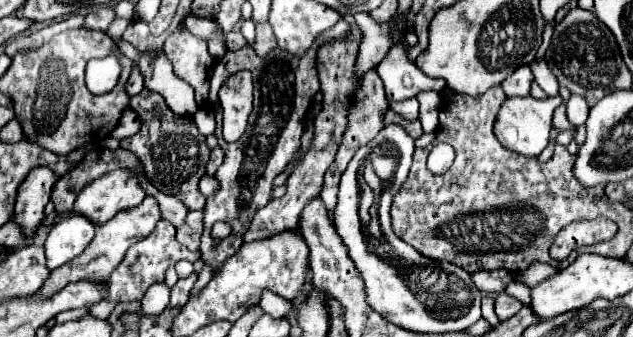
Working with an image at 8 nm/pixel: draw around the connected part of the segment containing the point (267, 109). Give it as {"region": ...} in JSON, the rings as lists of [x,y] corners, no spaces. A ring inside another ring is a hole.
{"region":[[[340,20],[336,30],[330,30],[330,36],[328,34],[320,36],[302,58],[296,58],[280,48],[272,50],[266,58],[260,58],[254,54],[254,50],[250,46],[244,46],[236,52],[228,50],[225,54],[228,58],[223,57],[215,67],[210,76],[208,102],[213,104],[212,108],[215,110],[214,134],[218,138],[218,146],[226,152],[226,160],[214,174],[220,188],[212,196],[206,198],[204,234],[202,234],[202,244],[200,244],[202,260],[204,260],[204,264],[212,266],[212,270],[218,270],[218,266],[222,266],[222,262],[226,262],[226,258],[232,258],[238,252],[238,248],[242,246],[242,236],[248,230],[256,210],[260,206],[266,206],[270,200],[270,190],[272,190],[274,178],[284,170],[284,166],[290,162],[292,154],[300,146],[300,136],[304,132],[304,120],[306,120],[306,112],[310,108],[310,100],[320,90],[320,82],[316,76],[316,62],[314,62],[318,46],[338,40],[338,38],[346,38],[346,34],[350,32],[348,28],[350,26],[346,24],[346,20]],[[231,68],[246,68],[252,72],[254,82],[256,82],[256,108],[254,108],[254,112],[248,120],[248,128],[240,136],[240,140],[228,144],[222,138],[222,130],[220,130],[222,128],[222,108],[218,92],[229,76],[227,72]],[[216,222],[228,222],[232,226],[230,236],[222,238],[218,246],[214,246],[214,240],[210,236],[212,226]]]}

